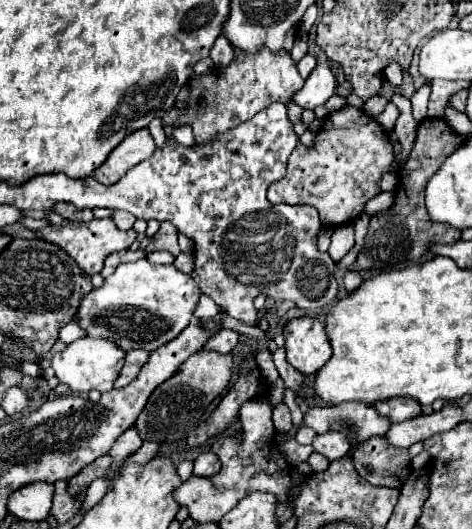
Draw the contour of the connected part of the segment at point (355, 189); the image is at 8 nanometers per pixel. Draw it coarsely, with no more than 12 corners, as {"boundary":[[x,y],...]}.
{"boundary":[[362,109],[296,145],[272,203],[312,205],[322,227],[380,193],[394,145]]}

